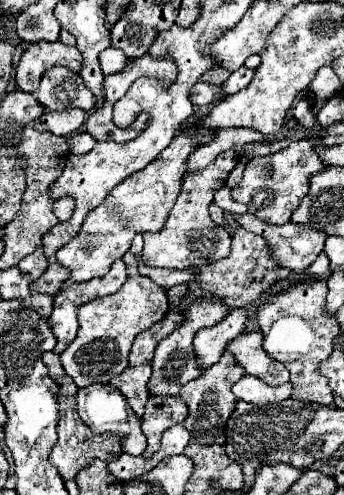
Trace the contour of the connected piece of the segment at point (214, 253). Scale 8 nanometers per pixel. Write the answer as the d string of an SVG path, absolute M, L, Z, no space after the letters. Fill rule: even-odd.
M228 149L216 157L212 165L208 165L204 171L196 171L192 175L186 175L182 181L182 191L178 195L176 205L168 213L168 219L164 227L158 233L144 233L144 249L142 249L142 261L150 267L166 267L166 269L186 269L186 267L200 267L210 265L230 253L230 233L216 225L208 213L208 205L214 201L216 189L226 185L228 173L238 163L238 153L234 149Z

